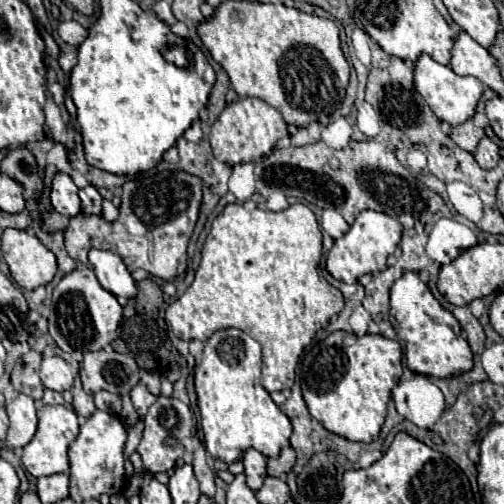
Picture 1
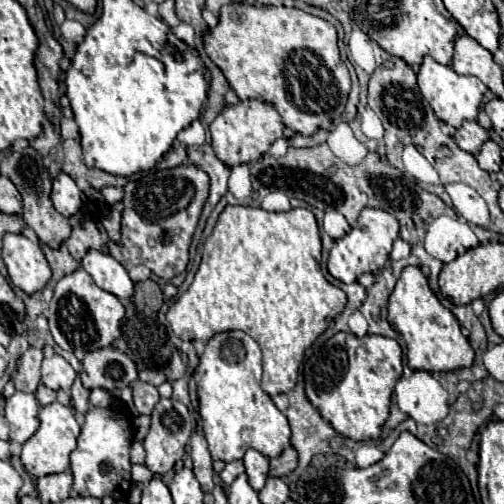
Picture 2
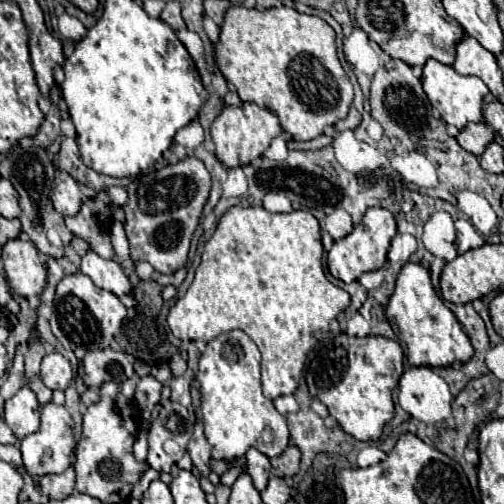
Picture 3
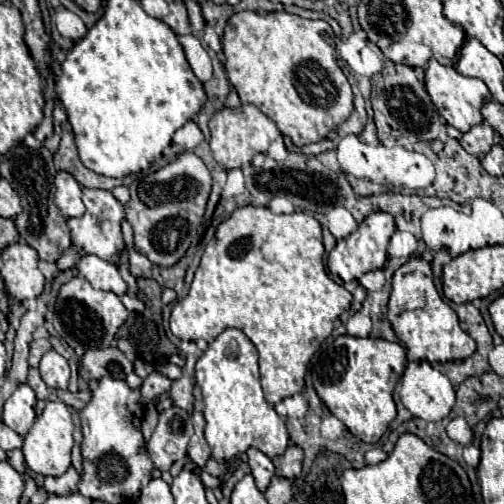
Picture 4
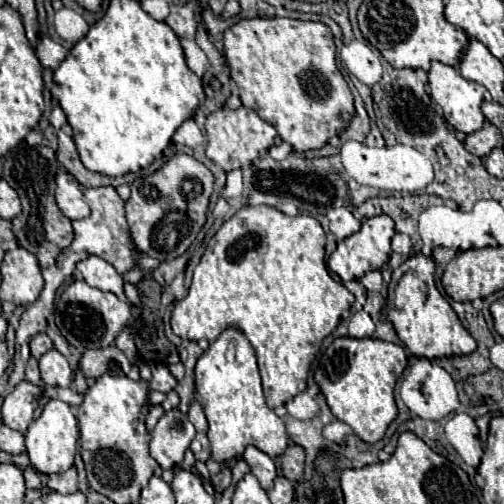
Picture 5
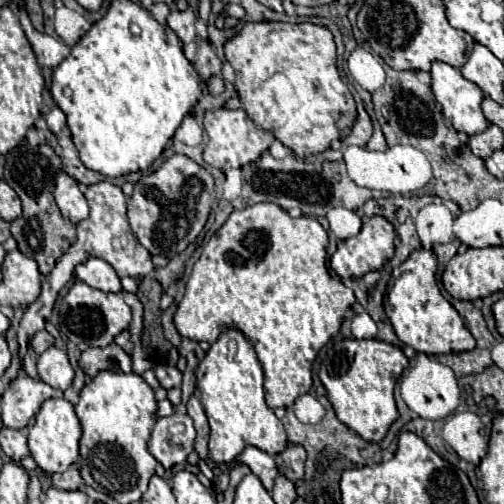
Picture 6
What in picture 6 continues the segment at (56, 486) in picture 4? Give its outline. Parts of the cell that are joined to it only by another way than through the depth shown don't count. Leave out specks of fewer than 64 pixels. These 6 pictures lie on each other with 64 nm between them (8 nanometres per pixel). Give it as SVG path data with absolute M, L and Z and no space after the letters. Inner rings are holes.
M72 464L68 470L64 470L60 474L54 474L52 476L52 484L56 488L62 488L62 490L80 490L84 486L82 476L80 476L76 464Z

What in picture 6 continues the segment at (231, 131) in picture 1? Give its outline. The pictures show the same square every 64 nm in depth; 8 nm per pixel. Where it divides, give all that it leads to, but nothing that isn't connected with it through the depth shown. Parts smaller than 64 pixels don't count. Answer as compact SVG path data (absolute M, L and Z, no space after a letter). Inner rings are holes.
M228 108L208 110L204 114L204 130L208 134L208 144L202 152L202 158L204 158L206 164L220 168L224 172L230 170L230 168L240 168L246 162L254 162L274 142L274 136L270 132L258 130L248 120L244 110L228 110Z

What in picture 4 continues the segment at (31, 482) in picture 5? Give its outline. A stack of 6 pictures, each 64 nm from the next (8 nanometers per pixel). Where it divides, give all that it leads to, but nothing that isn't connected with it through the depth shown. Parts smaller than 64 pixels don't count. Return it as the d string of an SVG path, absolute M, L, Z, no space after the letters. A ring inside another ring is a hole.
M12 450L12 452L8 452L8 462L10 462L20 474L24 475L26 473L27 465L20 450Z

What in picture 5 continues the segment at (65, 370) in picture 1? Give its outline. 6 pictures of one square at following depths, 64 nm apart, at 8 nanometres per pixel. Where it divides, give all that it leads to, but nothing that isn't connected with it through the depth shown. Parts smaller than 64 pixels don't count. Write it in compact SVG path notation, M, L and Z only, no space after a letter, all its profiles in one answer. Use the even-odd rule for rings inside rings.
M56 348L48 350L40 358L40 376L42 376L44 384L48 384L48 386L68 388L72 384L70 364L68 364L68 360Z

